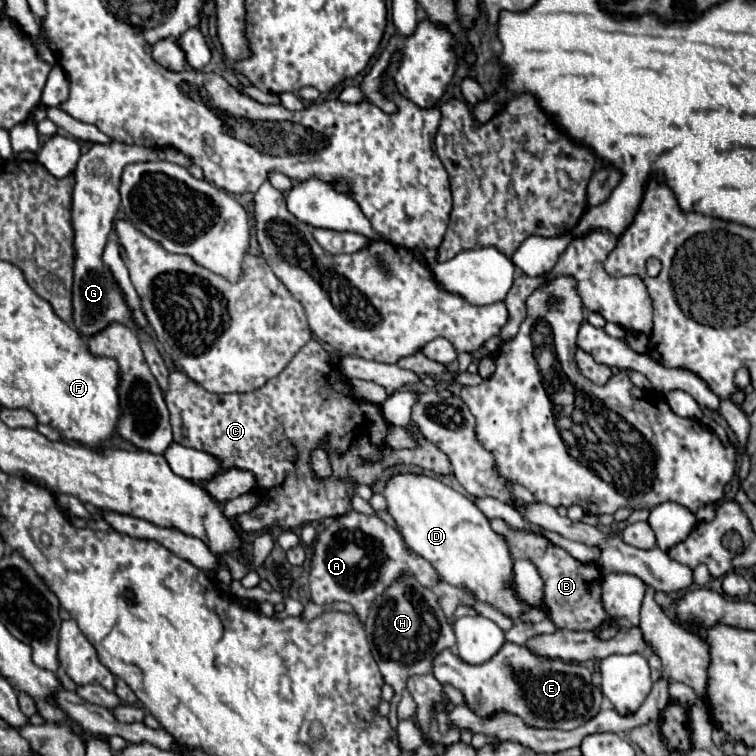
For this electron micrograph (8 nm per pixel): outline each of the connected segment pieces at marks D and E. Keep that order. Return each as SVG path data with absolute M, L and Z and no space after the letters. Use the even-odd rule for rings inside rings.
M415 474L393 476L383 494L387 498L387 510L395 518L407 546L419 556L423 556L427 562L431 562L431 566L439 572L443 580L447 580L447 584L463 588L463 592L471 592L471 596L475 596L479 602L491 604L495 610L499 610L511 620L519 620L519 612L523 612L523 608L531 608L515 596L515 584L511 584L513 556L507 548L507 540L503 540L503 536L499 536L491 528L489 518L475 506L471 498L455 492L437 478Z
M505 642L503 648L487 662L483 664L467 664L463 662L453 650L447 648L447 652L441 652L435 656L433 674L441 684L451 684L463 692L467 708L471 708L479 718L493 716L495 712L511 712L519 716L527 726L531 728L559 728L559 730L573 730L587 720L591 720L599 708L601 708L601 690L593 686L591 672L581 664L563 662L559 658L541 658L527 646L517 646L511 642ZM481 696L481 708L475 704L475 698Z

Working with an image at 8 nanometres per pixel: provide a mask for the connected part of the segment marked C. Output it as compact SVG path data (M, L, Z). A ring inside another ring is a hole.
M309 340L279 376L271 378L263 388L247 394L213 394L207 392L201 384L195 384L195 380L191 380L183 370L169 372L165 402L171 412L173 442L215 456L221 462L223 472L239 468L255 474L259 490L253 492L261 500L265 500L265 504L257 504L247 514L237 516L237 524L245 534L261 534L263 530L269 532L277 526L281 530L297 530L309 522L345 516L347 512L353 512L351 496L357 494L355 484L371 486L391 466L409 464L419 466L421 470L431 470L439 476L451 474L451 462L447 460L447 454L439 452L439 448L435 448L435 444L431 444L429 440L423 440L423 434L415 426L409 428L409 434L413 436L413 440L417 440L417 448L391 448L385 442L391 424L385 422L381 406L357 398L343 372L339 368L333 370L331 364L333 362L329 352L325 352L317 340ZM317 448L323 448L329 454L331 474L327 478L315 476L311 468L311 454Z

